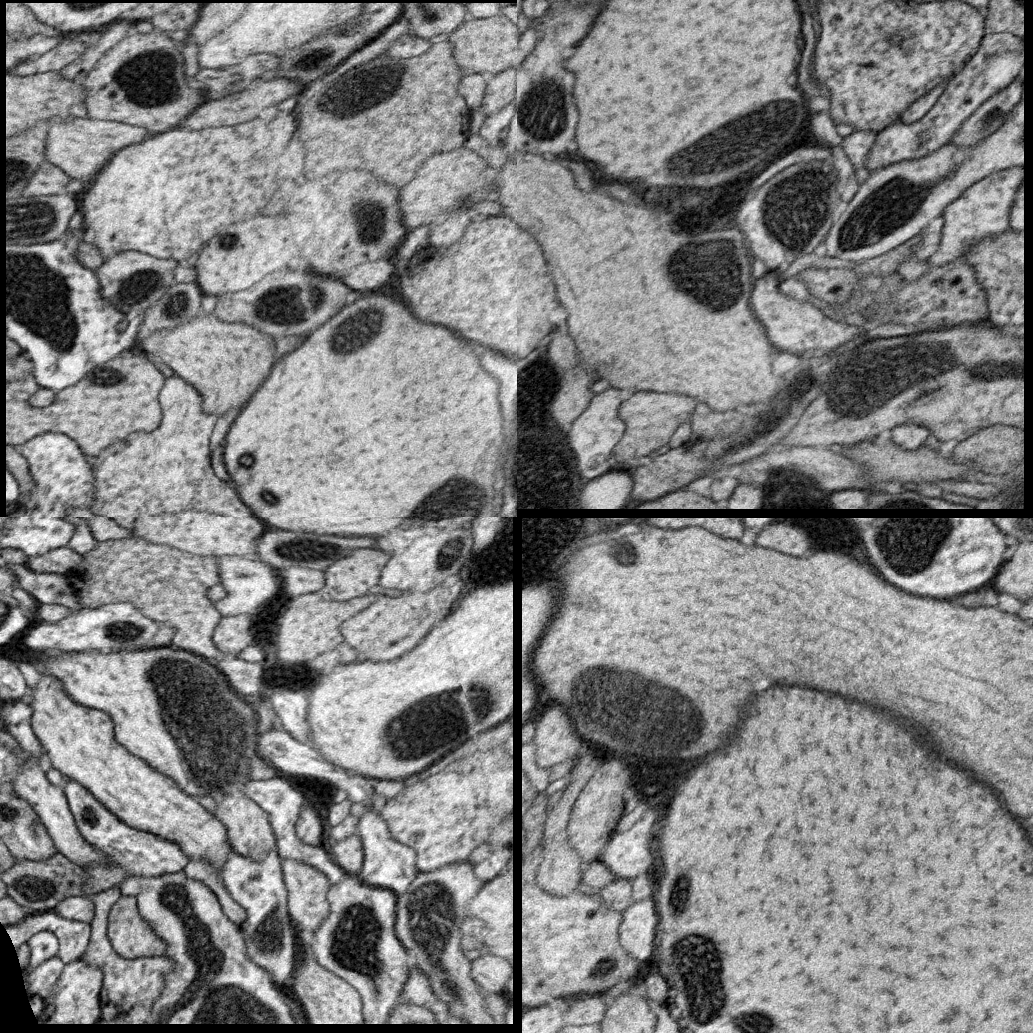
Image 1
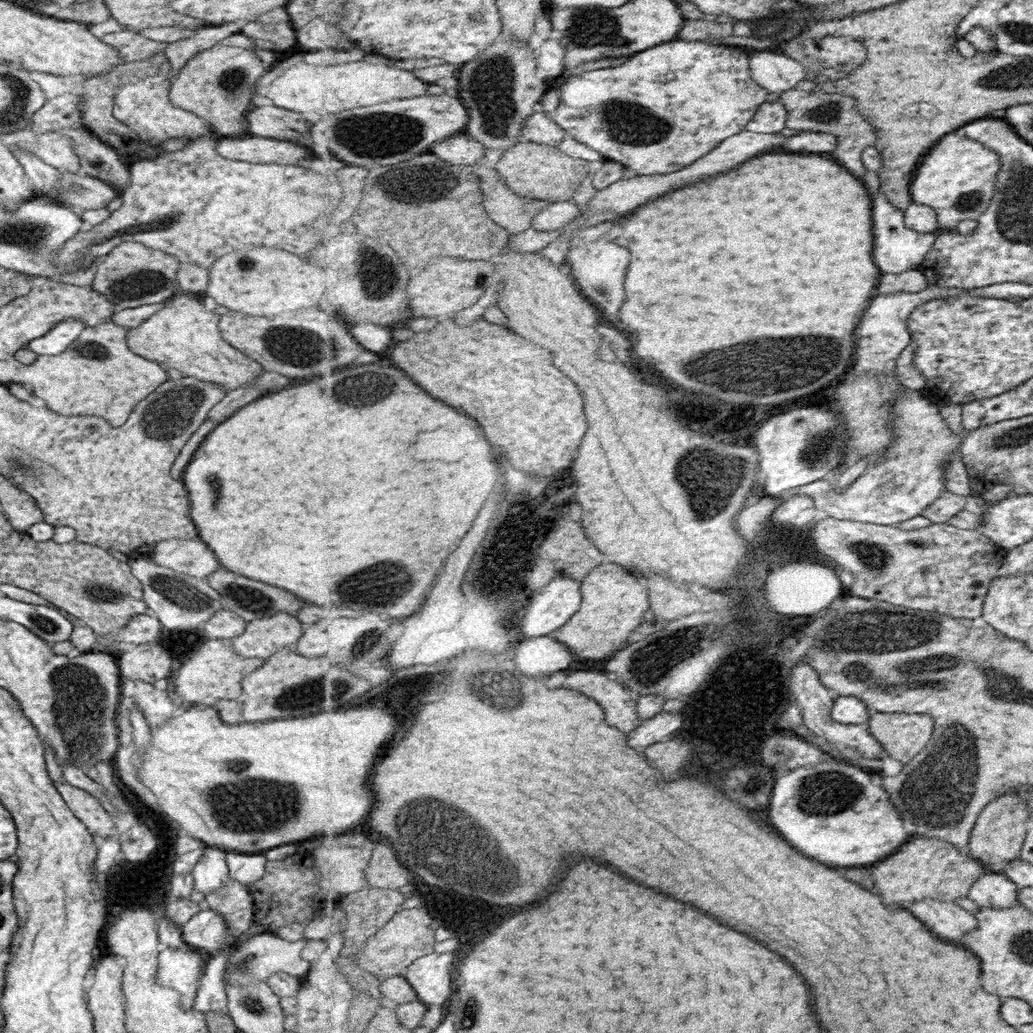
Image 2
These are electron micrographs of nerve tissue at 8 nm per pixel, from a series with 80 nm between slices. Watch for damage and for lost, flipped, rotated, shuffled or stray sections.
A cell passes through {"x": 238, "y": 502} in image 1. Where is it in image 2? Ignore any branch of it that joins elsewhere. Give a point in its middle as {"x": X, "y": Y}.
{"x": 114, "y": 486}

